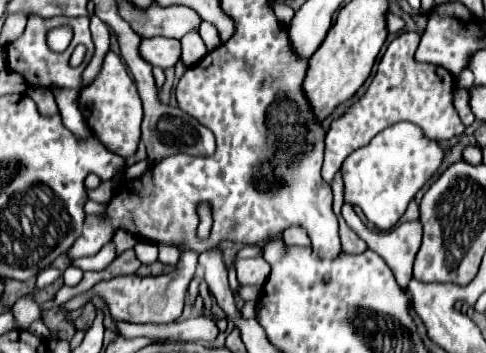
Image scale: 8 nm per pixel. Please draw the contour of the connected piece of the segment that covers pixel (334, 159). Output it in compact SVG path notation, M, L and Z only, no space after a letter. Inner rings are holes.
M403 31L383 54L377 74L369 84L365 96L361 96L353 106L345 110L337 120L331 122L325 136L325 160L323 160L323 180L331 184L335 172L339 172L343 160L357 148L371 142L375 134L397 122L413 122L423 128L423 132L433 140L451 140L465 132L455 106L455 76L441 66L419 64L413 54L419 45L420 35L416 32Z

